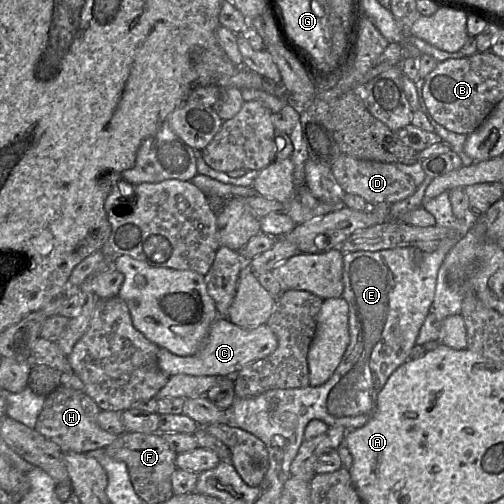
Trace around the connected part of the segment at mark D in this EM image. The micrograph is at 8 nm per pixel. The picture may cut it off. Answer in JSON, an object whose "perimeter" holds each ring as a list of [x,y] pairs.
{"perimeter":[[[341,154],[330,169],[343,192],[361,197],[368,207],[381,204],[392,205],[409,197],[417,189],[409,175],[389,163],[360,160]]]}

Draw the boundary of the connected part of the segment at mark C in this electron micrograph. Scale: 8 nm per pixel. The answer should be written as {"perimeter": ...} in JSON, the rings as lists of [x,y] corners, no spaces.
{"perimeter":[[[217,318],[211,324],[201,348],[195,354],[179,356],[167,349],[159,348],[158,365],[170,377],[185,374],[233,378],[245,366],[272,354],[277,346],[277,337],[266,324],[254,328],[241,328],[226,318]]]}

